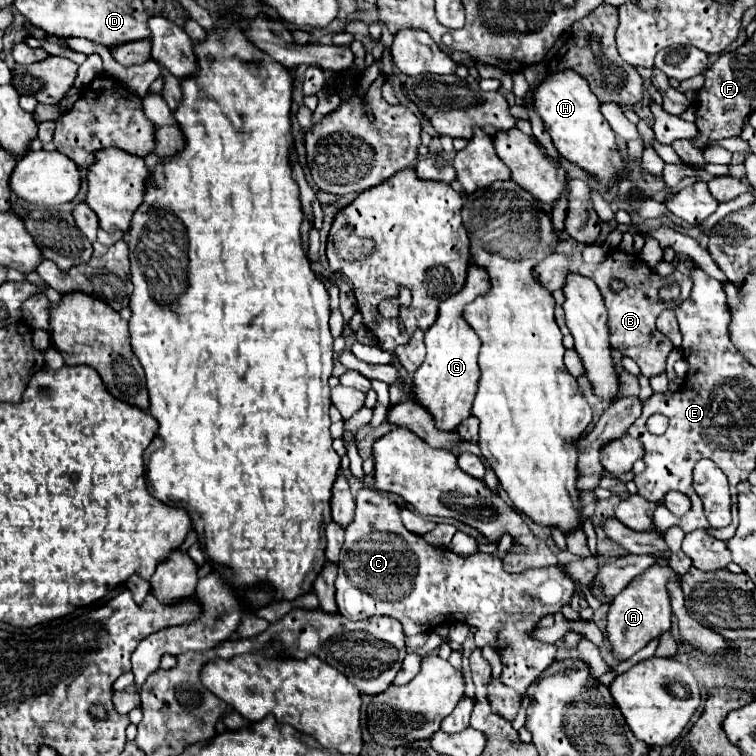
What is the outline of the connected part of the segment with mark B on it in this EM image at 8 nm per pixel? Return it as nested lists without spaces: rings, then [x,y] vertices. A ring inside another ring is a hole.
[[[613,250],[607,254],[607,258],[599,264],[583,264],[579,268],[579,274],[591,278],[604,298],[605,306],[609,310],[609,342],[615,350],[619,350],[623,356],[629,356],[637,362],[637,366],[641,368],[641,374],[651,378],[657,376],[665,370],[665,360],[667,354],[671,352],[673,344],[669,338],[665,338],[657,328],[655,328],[655,320],[657,316],[665,310],[671,308],[673,304],[667,304],[659,298],[659,288],[671,282],[677,282],[681,286],[681,298],[687,298],[691,292],[691,276],[681,274],[679,270],[675,270],[669,276],[659,276],[655,274],[651,268],[645,266],[645,262],[635,256],[635,254],[627,254],[621,250]],[[611,278],[619,278],[625,282],[625,288],[621,292],[611,292],[609,282]]]

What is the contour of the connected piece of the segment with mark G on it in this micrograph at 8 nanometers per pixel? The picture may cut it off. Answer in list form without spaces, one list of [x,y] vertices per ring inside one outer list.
[[[471,264],[461,292],[441,302],[435,324],[425,332],[427,358],[415,372],[413,394],[415,400],[433,414],[439,430],[453,430],[471,414],[471,402],[479,382],[479,336],[473,332],[473,328],[469,328],[467,320],[463,318],[463,310],[465,304],[471,304],[477,296],[485,296],[485,292],[489,292],[489,278],[485,272],[481,272],[481,268],[473,268]]]

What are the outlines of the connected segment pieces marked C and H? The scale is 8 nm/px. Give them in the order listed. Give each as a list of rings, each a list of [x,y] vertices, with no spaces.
[[[359,490],[355,518],[349,528],[345,528],[345,544],[339,558],[339,574],[335,580],[335,602],[339,612],[351,620],[363,620],[365,616],[385,614],[403,624],[407,636],[429,632],[435,626],[443,624],[443,618],[465,622],[471,628],[477,628],[475,642],[477,646],[491,646],[499,650],[503,662],[501,682],[523,694],[533,680],[555,660],[557,648],[553,644],[541,644],[529,638],[529,632],[535,628],[541,616],[555,614],[561,606],[571,604],[575,582],[561,566],[549,568],[529,568],[521,574],[509,574],[503,570],[503,560],[491,554],[477,552],[473,556],[457,556],[447,548],[437,548],[427,544],[421,536],[409,532],[401,518],[399,508],[387,496],[377,490]]]
[[[569,68],[547,74],[545,80],[533,90],[533,98],[535,112],[543,118],[545,130],[549,132],[555,148],[565,160],[593,174],[597,180],[603,182],[603,186],[611,186],[615,182],[615,176],[625,172],[617,152],[615,132],[605,120],[601,112],[601,102],[597,100],[597,96],[593,96],[583,76],[577,76],[577,72]]]

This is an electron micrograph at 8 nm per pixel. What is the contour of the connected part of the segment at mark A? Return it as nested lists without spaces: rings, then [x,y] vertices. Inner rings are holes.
[[[657,558],[653,566],[637,576],[637,580],[631,580],[625,590],[613,598],[607,614],[607,636],[613,652],[621,660],[627,660],[651,638],[657,638],[661,632],[671,628],[671,600],[667,590],[667,582],[671,580],[677,580],[677,572],[665,564],[665,558]]]

